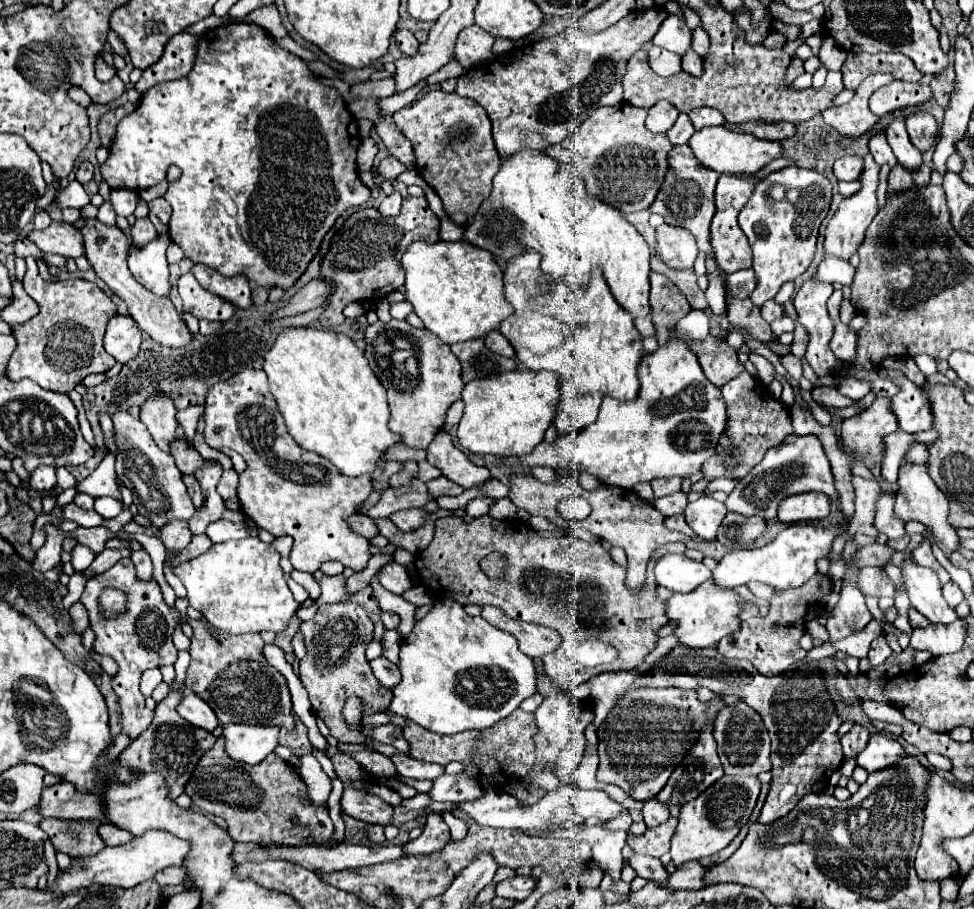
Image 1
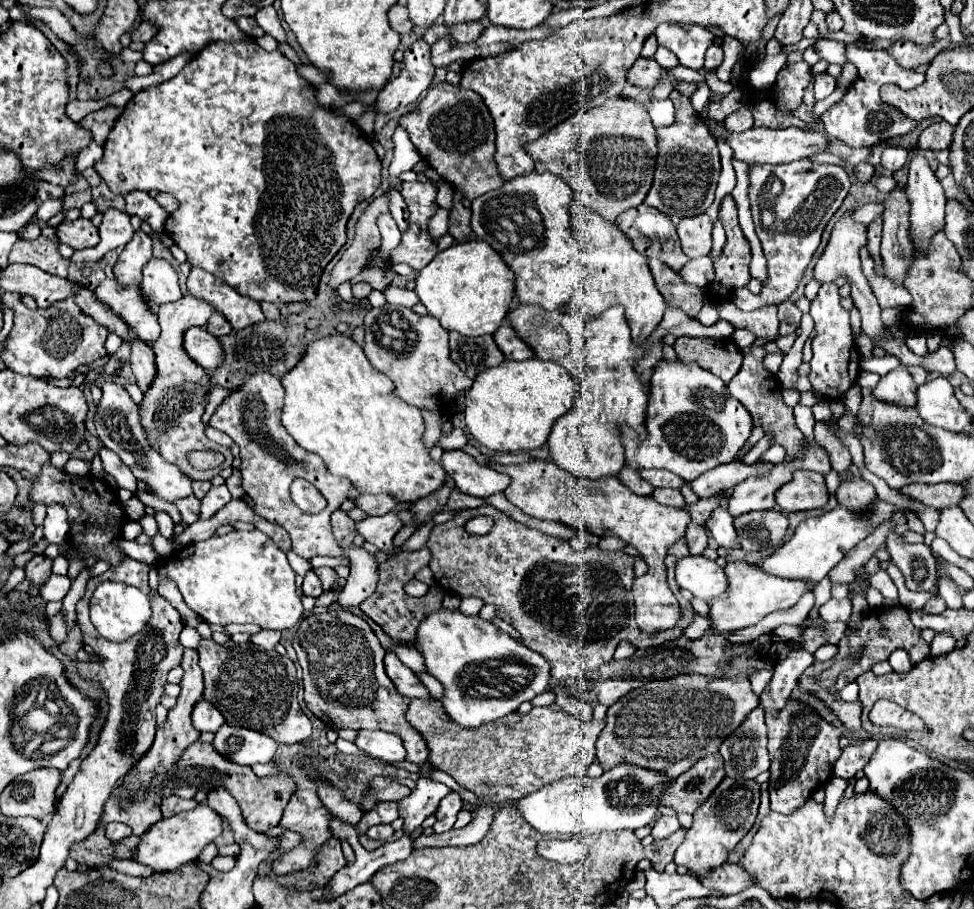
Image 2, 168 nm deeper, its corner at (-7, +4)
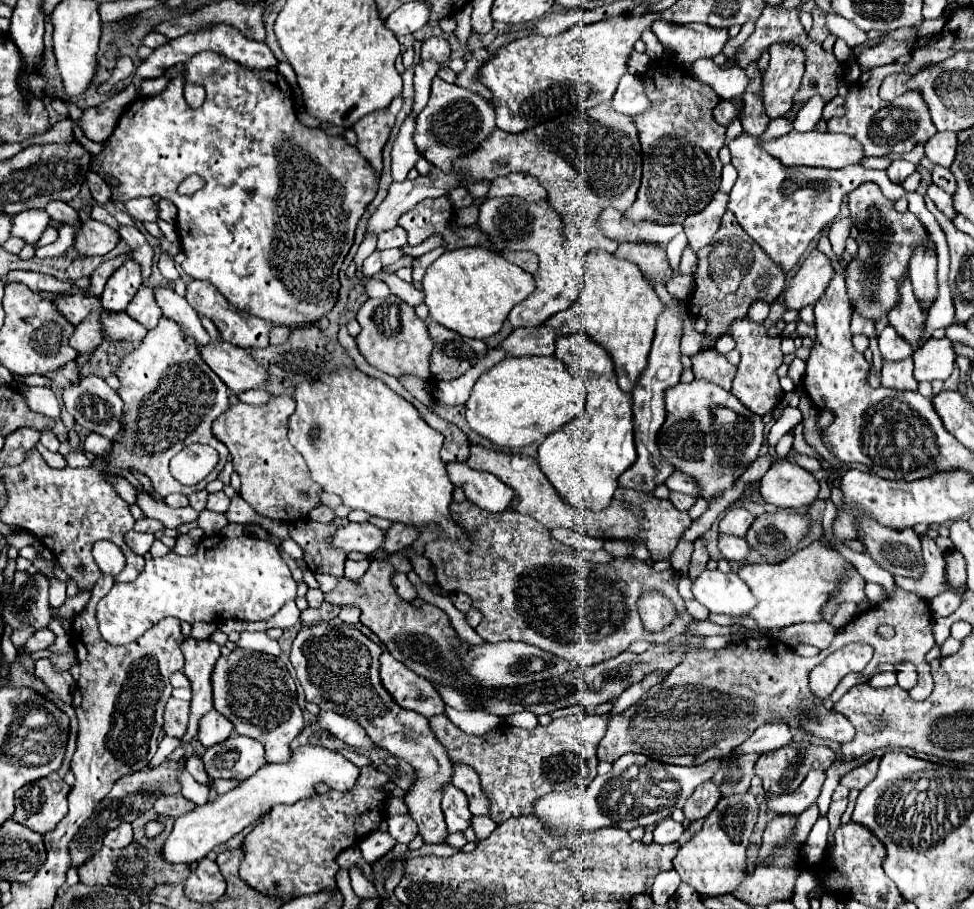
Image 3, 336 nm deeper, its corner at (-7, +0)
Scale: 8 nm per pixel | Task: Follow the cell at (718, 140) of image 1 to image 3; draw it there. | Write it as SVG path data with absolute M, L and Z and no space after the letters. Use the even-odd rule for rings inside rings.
M791 131L783 137L771 139L761 143L761 147L775 159L779 159L787 167L829 167L829 169L841 169L845 165L855 165L859 163L865 155L861 153L861 145L853 141L853 137L845 137L839 133L829 133L829 131L809 131L809 133L799 133Z

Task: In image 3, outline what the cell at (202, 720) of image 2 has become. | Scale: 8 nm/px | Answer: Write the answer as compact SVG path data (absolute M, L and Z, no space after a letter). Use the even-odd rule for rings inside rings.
M211 709L199 721L199 737L197 739L203 743L203 747L211 747L211 745L217 745L217 743L225 741L231 733L233 733L231 721L225 719L215 709Z

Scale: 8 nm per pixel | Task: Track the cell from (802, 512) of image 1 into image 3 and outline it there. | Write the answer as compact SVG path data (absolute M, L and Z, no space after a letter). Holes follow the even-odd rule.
M779 461L761 479L761 497L779 509L813 505L817 495L819 481L797 463Z

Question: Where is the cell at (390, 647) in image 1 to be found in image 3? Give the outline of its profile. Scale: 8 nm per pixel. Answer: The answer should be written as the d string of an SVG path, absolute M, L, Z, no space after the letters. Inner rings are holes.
M447 705L445 713L465 733L487 733L489 729L497 729L503 723L503 717L491 715L487 711L457 711Z

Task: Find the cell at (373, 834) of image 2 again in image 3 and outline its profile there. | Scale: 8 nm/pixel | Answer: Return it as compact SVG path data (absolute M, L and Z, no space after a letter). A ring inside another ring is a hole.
M373 831L359 841L359 849L367 863L373 863L379 857L383 857L393 845L395 845L395 839L387 831Z

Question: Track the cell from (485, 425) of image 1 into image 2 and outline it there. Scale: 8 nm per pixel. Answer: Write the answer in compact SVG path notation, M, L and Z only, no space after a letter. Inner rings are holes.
M531 357L527 361L503 361L497 367L489 367L481 371L471 389L467 391L467 407L465 407L465 423L469 433L479 441L481 447L497 453L517 453L531 451L541 447L551 431L551 425L565 415L575 401L575 385L571 375L553 361L543 361Z

